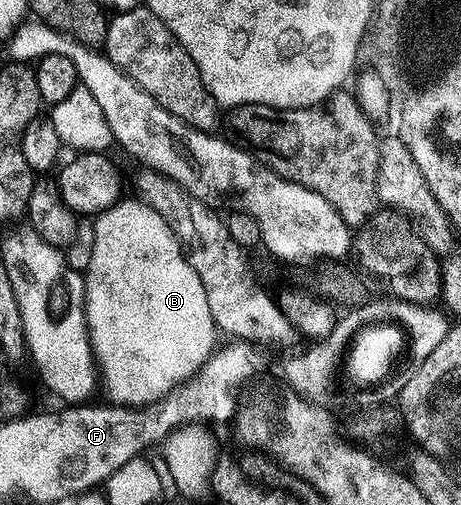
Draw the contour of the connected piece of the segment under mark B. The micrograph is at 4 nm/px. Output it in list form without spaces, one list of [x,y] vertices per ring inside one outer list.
[[[121,198],[95,217],[96,229],[92,232],[92,253],[88,256],[88,273],[84,276],[84,293],[82,293],[84,310],[88,317],[88,339],[92,341],[94,359],[97,365],[101,362],[110,362],[110,366],[114,366],[116,376],[112,378],[116,378],[116,384],[120,374],[124,374],[124,368],[116,368],[116,366],[124,366],[124,360],[190,360],[192,366],[196,364],[201,369],[209,363],[208,355],[216,344],[216,336],[218,337],[218,329],[214,318],[211,317],[201,279],[195,274],[194,266],[188,261],[185,249],[180,247],[170,226],[166,226],[164,219],[154,209],[140,203],[139,199],[131,199]]]

